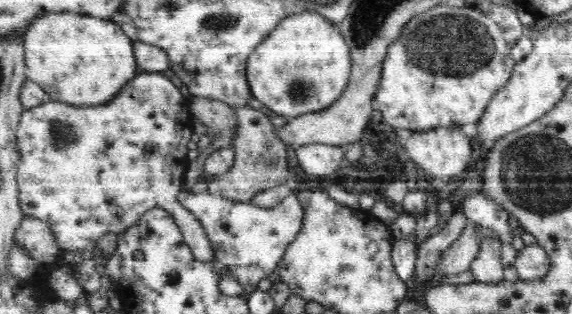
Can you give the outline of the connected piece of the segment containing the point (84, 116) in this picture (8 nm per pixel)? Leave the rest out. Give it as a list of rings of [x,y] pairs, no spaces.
[[[139,70],[138,74],[131,81],[128,81],[114,98],[101,105],[73,106],[65,102],[49,99],[35,108],[24,108],[16,130],[16,145],[20,156],[16,179],[19,189],[19,205],[24,215],[37,217],[37,219],[47,222],[51,226],[51,230],[53,230],[53,234],[55,234],[62,251],[64,249],[75,251],[75,249],[85,249],[85,247],[89,247],[91,250],[91,247],[96,245],[97,239],[103,233],[121,234],[128,227],[135,225],[144,216],[144,213],[147,213],[153,207],[161,207],[174,217],[174,221],[178,225],[178,229],[182,233],[185,243],[191,248],[195,259],[202,263],[213,263],[215,261],[215,252],[211,247],[211,242],[201,222],[193,213],[177,202],[177,197],[184,191],[182,187],[184,183],[183,175],[187,171],[189,163],[187,160],[189,153],[187,146],[191,141],[191,136],[194,134],[195,119],[191,116],[188,104],[188,96],[175,79],[166,77],[163,72]]]

